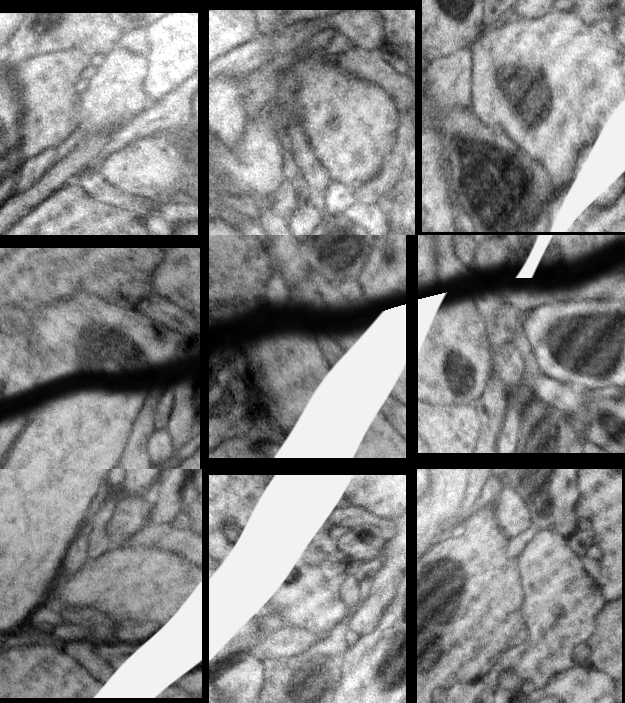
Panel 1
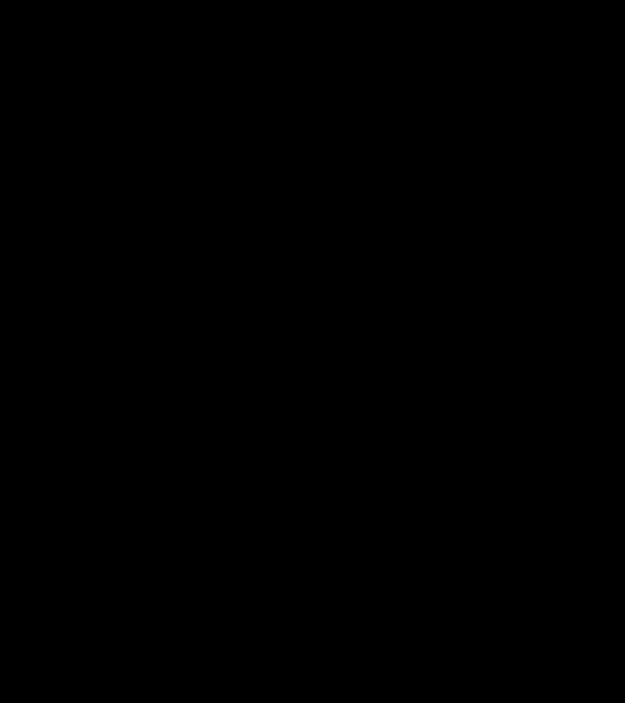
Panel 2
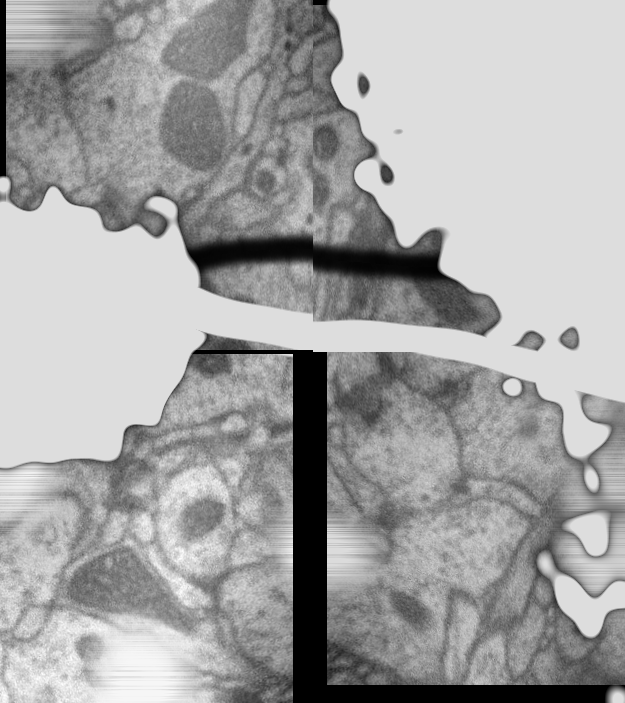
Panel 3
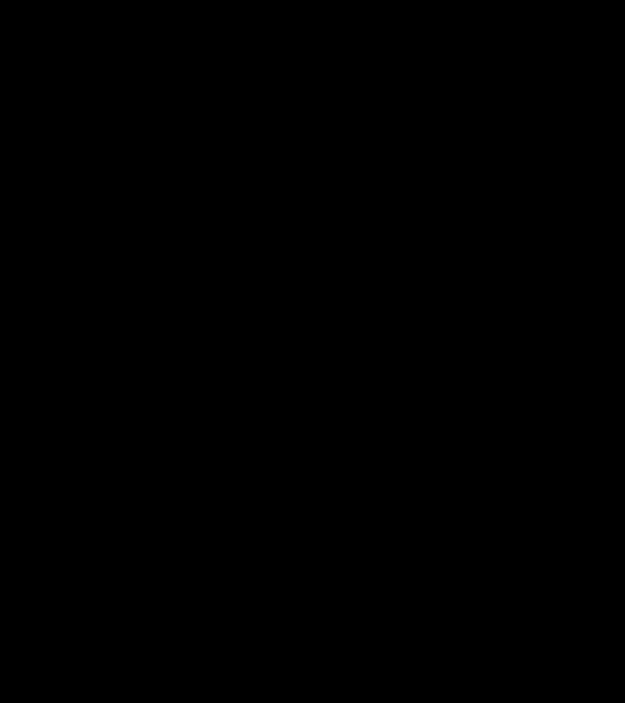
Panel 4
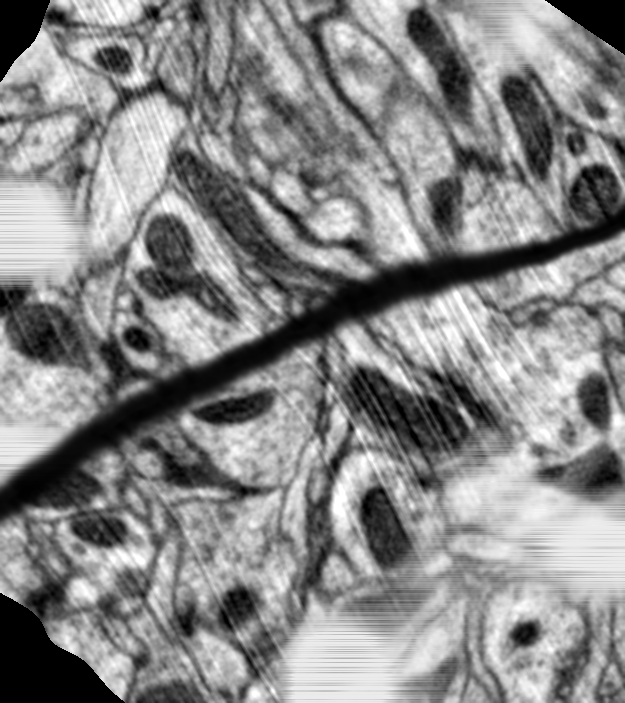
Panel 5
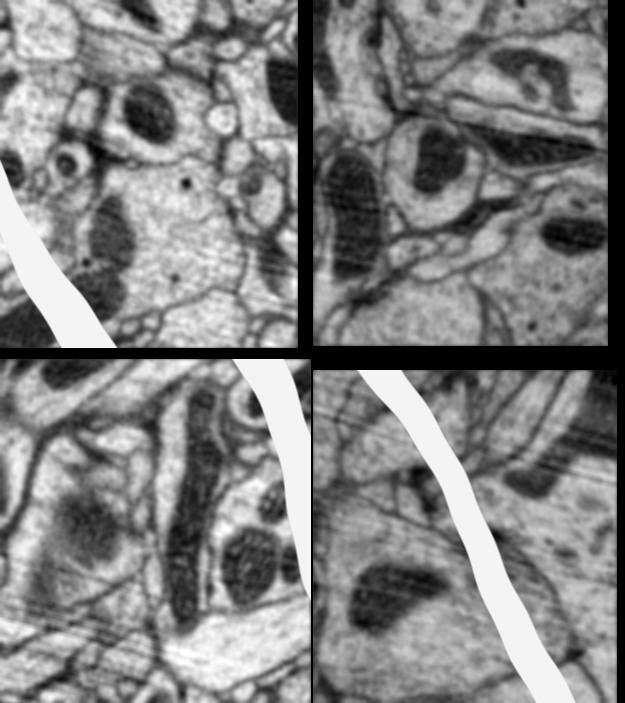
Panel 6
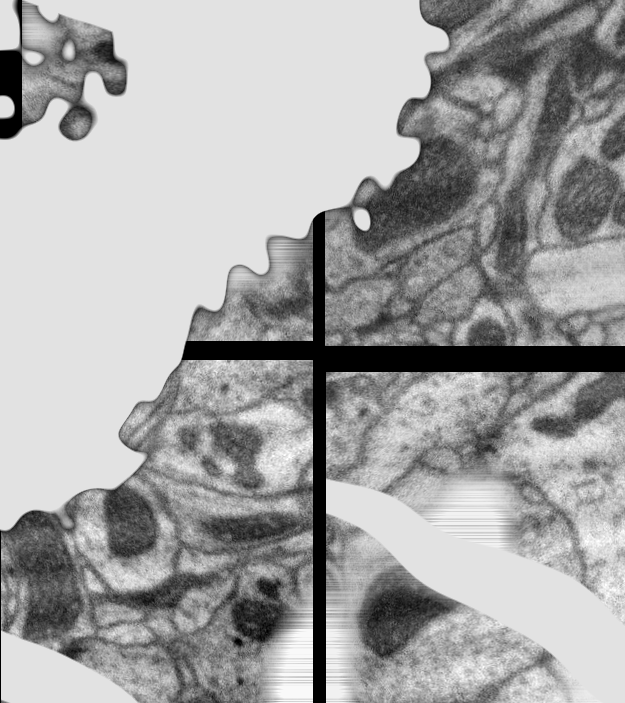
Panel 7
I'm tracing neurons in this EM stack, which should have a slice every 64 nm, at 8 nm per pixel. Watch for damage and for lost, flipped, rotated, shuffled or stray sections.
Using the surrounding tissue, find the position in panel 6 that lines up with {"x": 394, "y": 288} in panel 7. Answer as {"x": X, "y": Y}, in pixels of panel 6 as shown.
{"x": 75, "y": 642}

